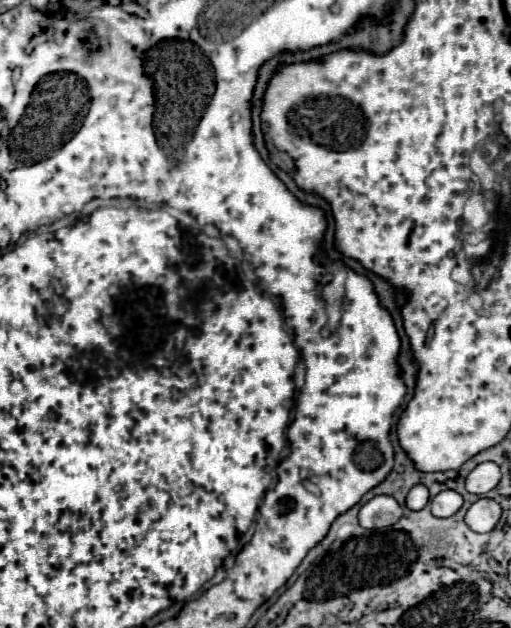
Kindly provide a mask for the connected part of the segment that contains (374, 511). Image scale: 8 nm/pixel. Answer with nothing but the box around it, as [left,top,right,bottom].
[358,496,402,528]

